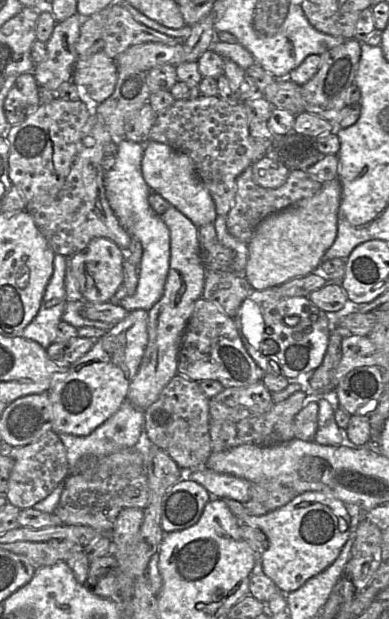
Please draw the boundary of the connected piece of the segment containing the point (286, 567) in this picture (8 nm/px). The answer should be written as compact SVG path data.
M323 492L297 494L285 506L262 516L248 515L243 504L236 500L226 498L224 501L240 524L255 526L267 536L268 548L260 558L262 571L286 595L326 570L351 536L352 510L344 502Z

